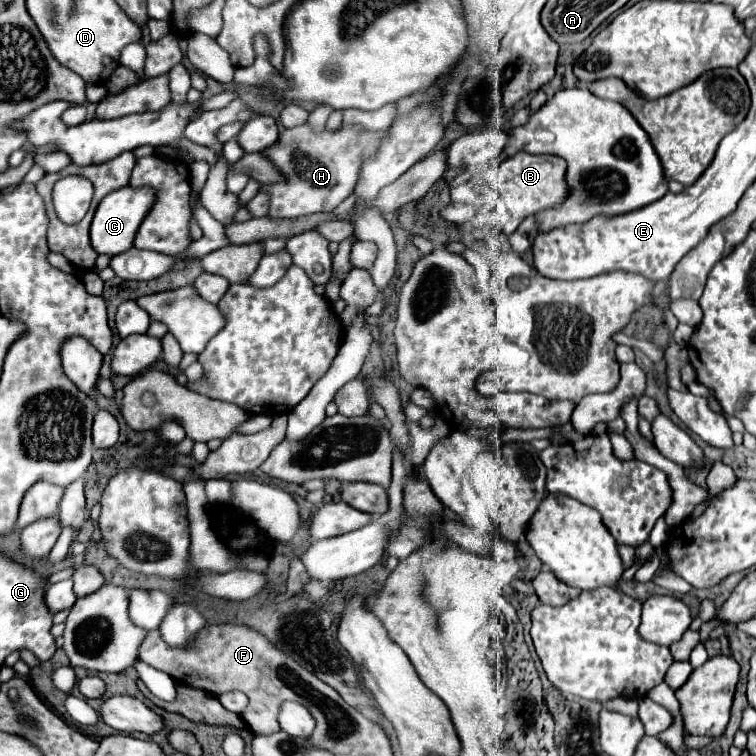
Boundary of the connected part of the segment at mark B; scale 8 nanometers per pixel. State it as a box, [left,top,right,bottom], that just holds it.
[471,152,569,220]

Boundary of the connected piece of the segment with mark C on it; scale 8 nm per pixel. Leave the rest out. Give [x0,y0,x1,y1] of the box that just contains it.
[91,186,155,256]

